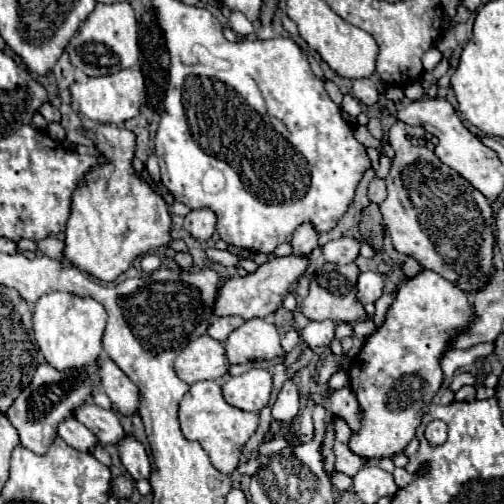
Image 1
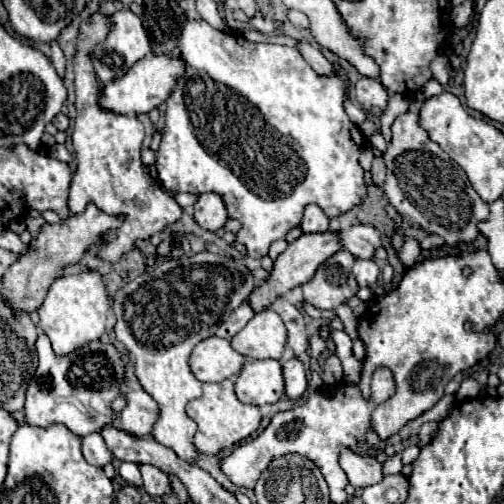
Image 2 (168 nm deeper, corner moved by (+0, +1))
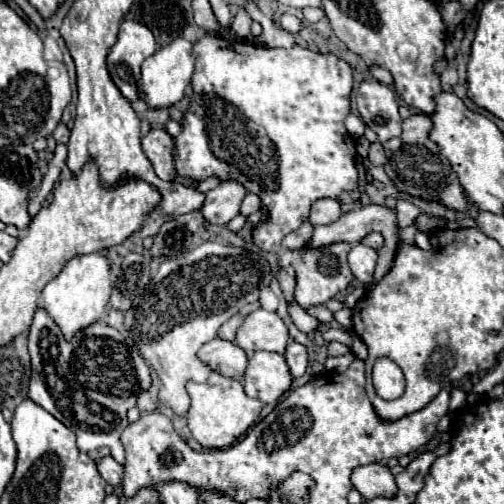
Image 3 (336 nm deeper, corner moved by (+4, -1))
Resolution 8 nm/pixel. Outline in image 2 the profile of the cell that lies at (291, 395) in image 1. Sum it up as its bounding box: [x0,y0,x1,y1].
[283,357,307,399]

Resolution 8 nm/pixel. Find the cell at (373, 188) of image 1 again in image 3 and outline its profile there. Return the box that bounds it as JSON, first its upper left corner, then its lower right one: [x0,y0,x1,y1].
[367,143,387,167]

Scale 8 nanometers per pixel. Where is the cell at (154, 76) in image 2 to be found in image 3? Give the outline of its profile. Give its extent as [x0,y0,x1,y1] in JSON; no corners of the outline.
[137,39,193,109]

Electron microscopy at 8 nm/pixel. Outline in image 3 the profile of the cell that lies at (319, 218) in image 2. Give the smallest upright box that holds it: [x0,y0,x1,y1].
[309,199,341,225]

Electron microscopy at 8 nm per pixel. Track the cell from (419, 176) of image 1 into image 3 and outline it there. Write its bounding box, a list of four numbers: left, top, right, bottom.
[383,113,469,213]

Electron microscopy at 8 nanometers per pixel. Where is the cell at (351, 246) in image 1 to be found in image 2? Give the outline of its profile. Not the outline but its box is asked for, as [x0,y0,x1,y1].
[341,225,381,259]

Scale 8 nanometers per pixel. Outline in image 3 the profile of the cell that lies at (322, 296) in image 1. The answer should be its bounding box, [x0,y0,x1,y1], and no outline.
[278,243,353,309]

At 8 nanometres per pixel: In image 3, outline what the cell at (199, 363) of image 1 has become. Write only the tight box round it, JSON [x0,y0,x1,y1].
[197,339,247,381]

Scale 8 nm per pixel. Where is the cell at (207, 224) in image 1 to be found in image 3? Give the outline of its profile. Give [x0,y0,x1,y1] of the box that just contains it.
[201,181,245,225]

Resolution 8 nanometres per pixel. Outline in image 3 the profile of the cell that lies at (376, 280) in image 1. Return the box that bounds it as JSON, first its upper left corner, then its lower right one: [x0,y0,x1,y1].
[349,243,377,285]

